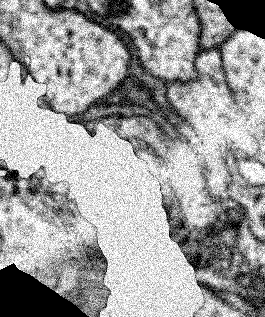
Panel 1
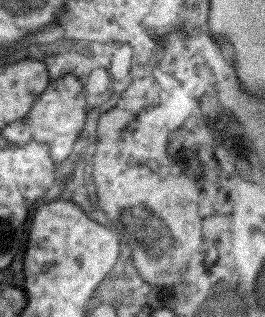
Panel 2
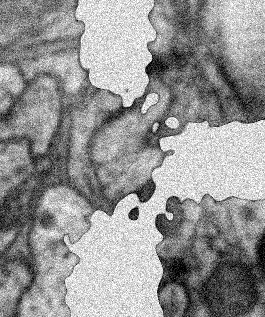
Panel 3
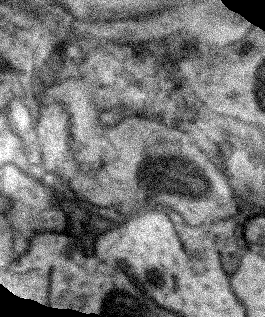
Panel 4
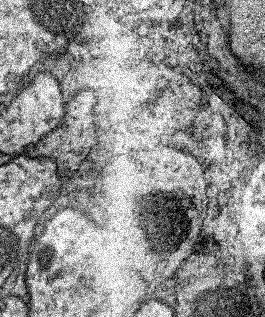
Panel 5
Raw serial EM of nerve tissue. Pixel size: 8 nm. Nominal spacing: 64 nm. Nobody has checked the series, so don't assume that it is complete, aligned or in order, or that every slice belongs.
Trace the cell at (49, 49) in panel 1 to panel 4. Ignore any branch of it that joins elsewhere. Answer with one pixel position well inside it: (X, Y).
(177, 264)

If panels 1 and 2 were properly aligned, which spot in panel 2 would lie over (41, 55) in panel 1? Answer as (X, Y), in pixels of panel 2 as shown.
(70, 292)

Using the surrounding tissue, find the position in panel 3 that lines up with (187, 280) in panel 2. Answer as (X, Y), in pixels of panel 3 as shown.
(193, 253)

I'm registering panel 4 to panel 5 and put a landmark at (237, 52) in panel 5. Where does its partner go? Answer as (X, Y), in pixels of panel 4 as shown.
(121, 15)

